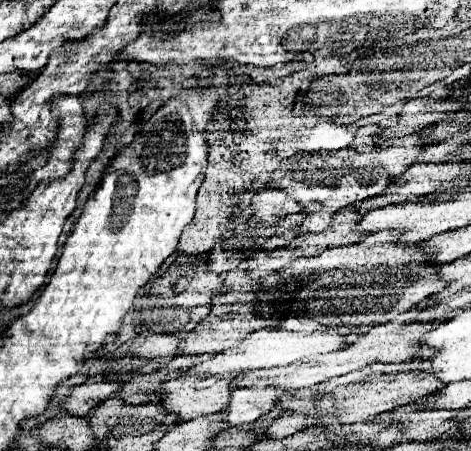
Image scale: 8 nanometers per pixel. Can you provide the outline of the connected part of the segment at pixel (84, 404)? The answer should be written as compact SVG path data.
M101 381L101 383L85 383L79 387L73 387L71 399L63 403L63 413L69 415L87 415L91 409L99 407L103 401L117 395L121 389L121 383L115 381Z

